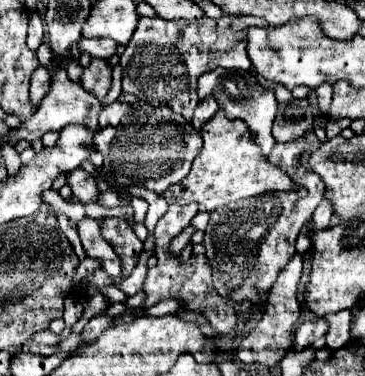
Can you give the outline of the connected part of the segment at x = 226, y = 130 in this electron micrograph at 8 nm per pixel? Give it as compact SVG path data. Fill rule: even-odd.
M219 110L207 124L203 134L205 148L201 156L193 162L193 168L185 180L179 184L173 184L163 196L169 204L189 204L197 202L201 212L213 212L221 206L227 206L233 200L239 198L251 198L267 192L297 192L299 196L305 196L303 186L295 186L291 178L279 168L273 166L267 156L261 152L259 144L251 138L251 130L241 120L229 120L223 110Z

